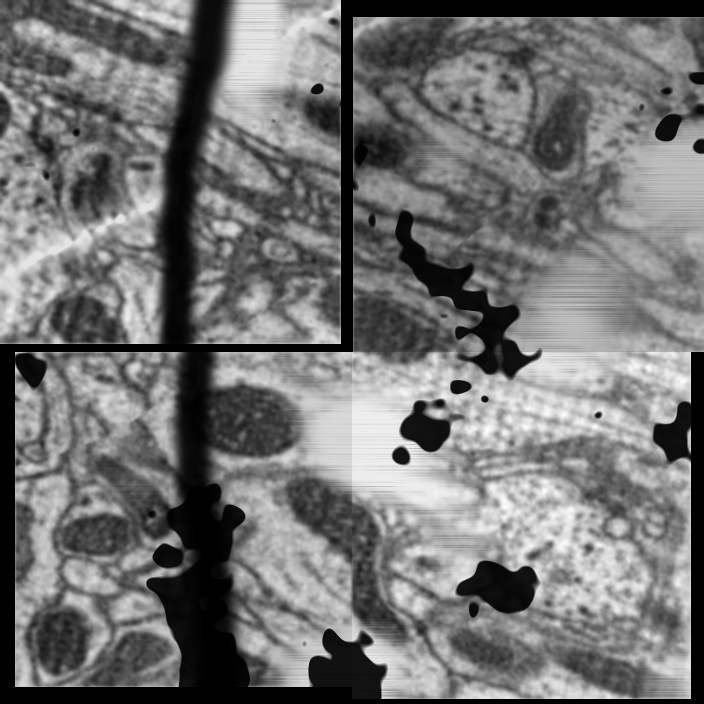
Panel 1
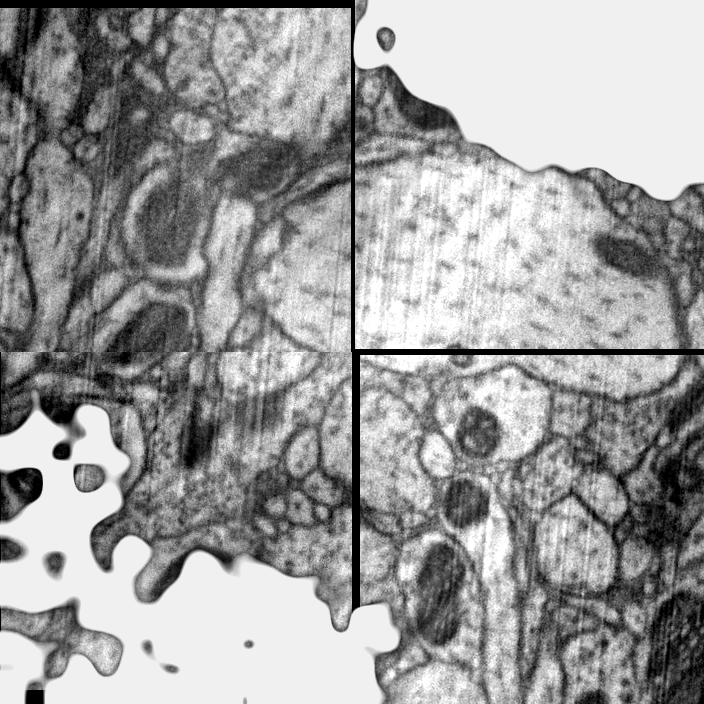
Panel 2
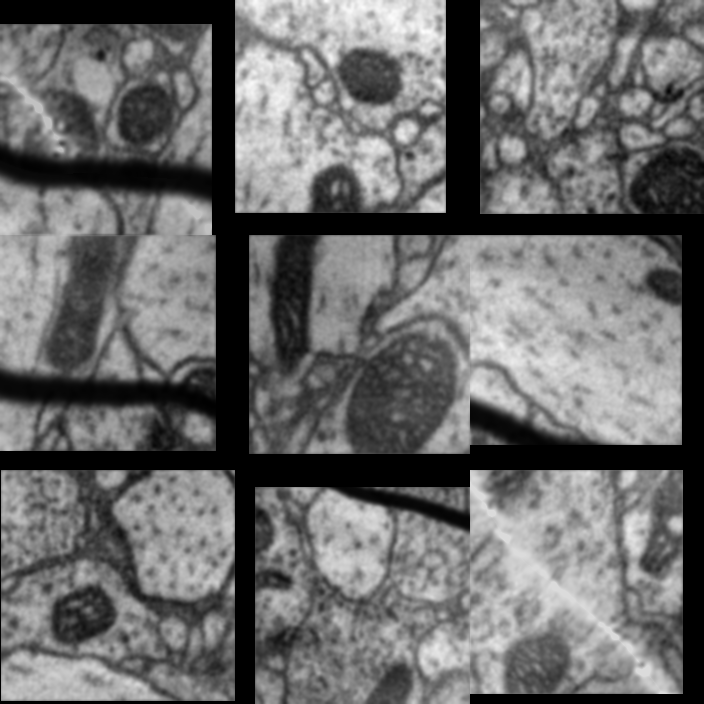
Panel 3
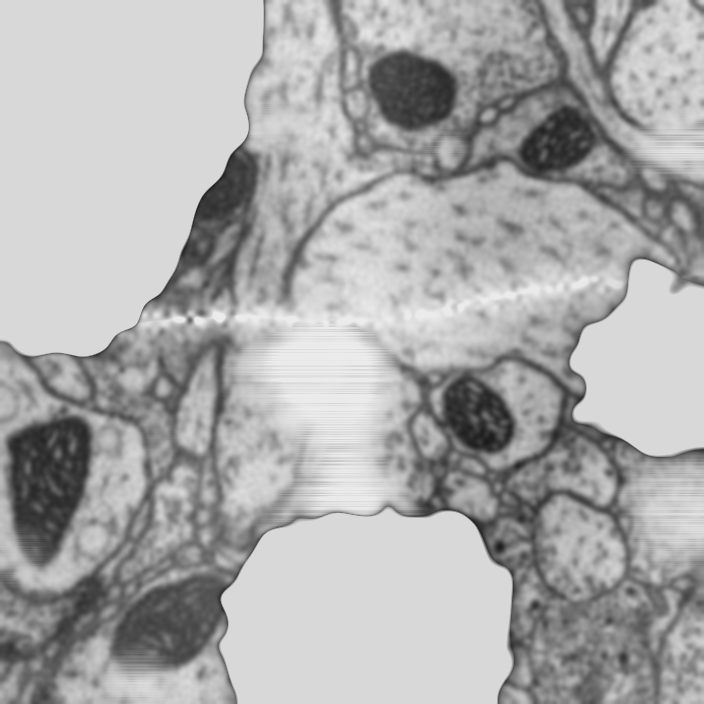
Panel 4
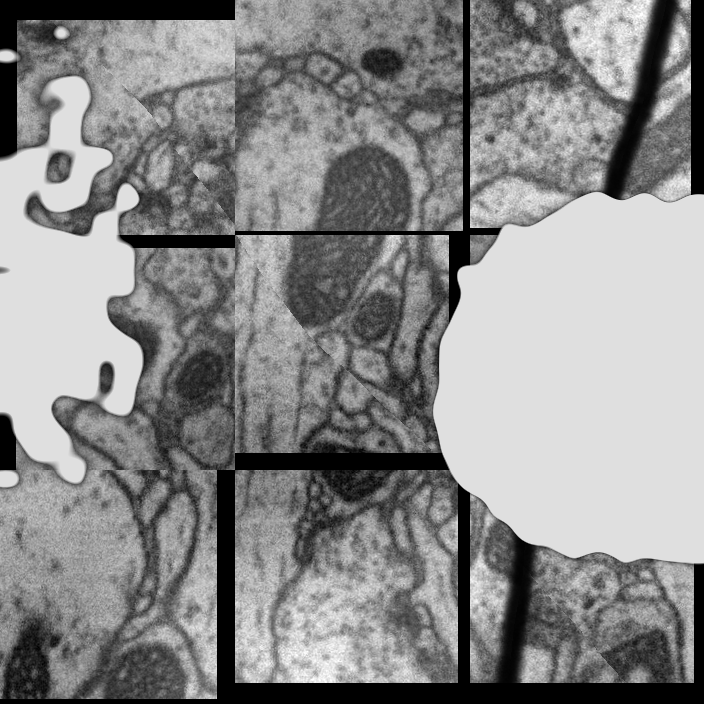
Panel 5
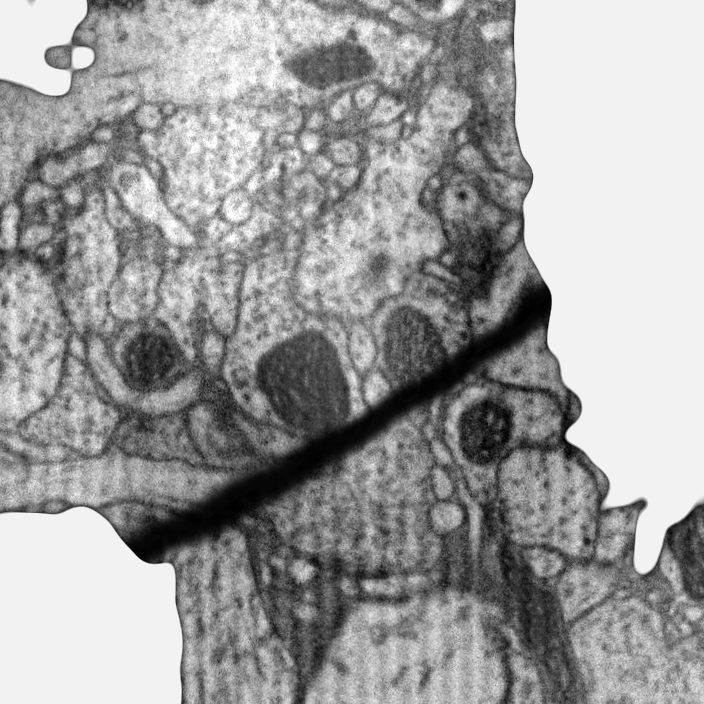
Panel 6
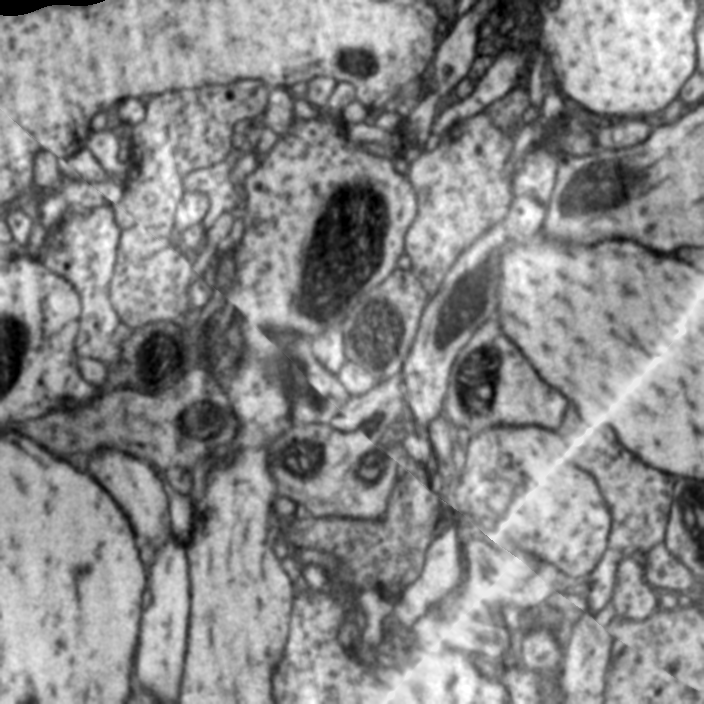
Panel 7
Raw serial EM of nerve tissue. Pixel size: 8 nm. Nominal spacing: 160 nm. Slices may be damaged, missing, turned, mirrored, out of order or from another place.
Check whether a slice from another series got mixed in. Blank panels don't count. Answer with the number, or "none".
1

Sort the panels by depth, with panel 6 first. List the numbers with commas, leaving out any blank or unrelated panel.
6, 7, 5, 3, 4, 2

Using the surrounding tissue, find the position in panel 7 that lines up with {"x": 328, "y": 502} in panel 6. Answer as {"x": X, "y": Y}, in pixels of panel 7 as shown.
{"x": 359, "y": 554}

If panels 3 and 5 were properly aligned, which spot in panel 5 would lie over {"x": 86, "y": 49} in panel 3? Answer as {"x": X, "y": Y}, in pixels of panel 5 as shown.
{"x": 156, "y": 268}

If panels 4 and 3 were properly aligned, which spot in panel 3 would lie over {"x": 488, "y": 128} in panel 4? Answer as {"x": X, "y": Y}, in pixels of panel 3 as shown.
{"x": 19, "y": 601}

